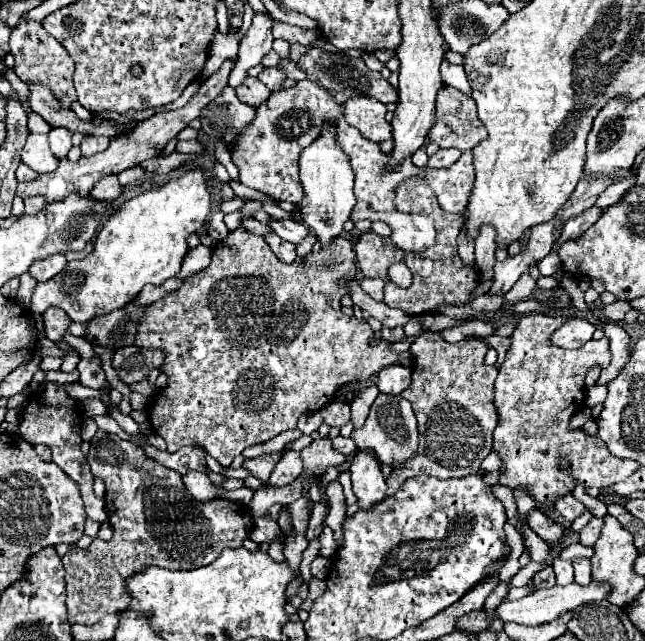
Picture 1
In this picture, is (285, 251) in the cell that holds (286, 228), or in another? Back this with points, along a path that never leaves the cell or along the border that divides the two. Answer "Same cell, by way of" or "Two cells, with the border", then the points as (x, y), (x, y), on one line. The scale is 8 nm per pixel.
Two cells, with the border (272, 233), (278, 235), (279, 238), (285, 239), (287, 242), (292, 242), (296, 244)

